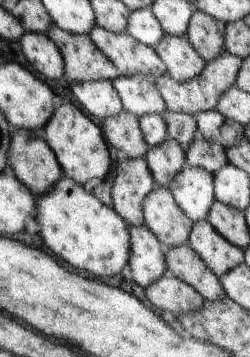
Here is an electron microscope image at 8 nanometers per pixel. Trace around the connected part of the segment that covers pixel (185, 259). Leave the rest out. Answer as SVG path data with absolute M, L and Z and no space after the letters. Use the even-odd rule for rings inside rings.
M188 243L170 248L166 263L170 273L190 284L204 299L218 301L226 296L220 279Z

